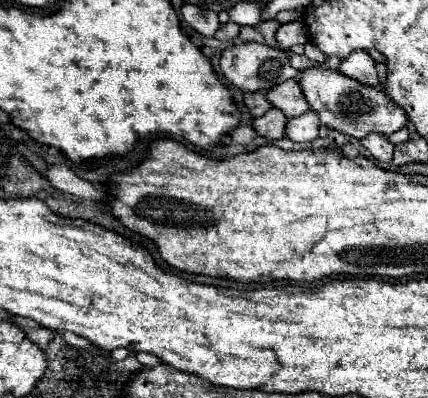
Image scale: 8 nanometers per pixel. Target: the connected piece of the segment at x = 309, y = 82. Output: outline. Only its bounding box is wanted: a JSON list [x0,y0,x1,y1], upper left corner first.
[298,66,408,140]

